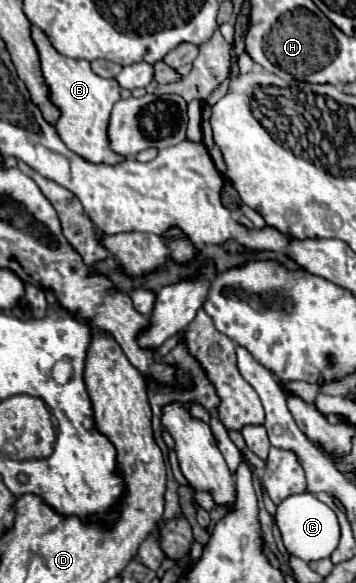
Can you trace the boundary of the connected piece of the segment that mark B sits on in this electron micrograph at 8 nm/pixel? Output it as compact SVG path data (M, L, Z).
M32 27L32 39L36 43L36 49L40 53L42 61L42 73L46 79L46 85L50 89L52 103L62 111L56 131L64 145L80 155L82 159L88 159L88 163L120 163L124 159L122 155L116 155L108 147L108 119L112 105L120 99L120 85L116 79L104 79L98 77L86 59L72 59L66 55L60 55L52 43L48 43L48 35L40 31L40 27Z

